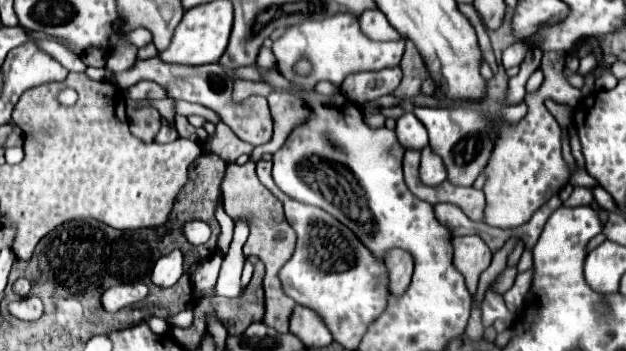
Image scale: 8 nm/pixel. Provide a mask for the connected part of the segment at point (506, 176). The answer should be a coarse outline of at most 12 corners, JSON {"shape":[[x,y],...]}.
{"shape":[[564,58],[520,122],[498,124],[484,168],[486,220],[516,228],[568,184],[562,130],[546,98],[582,98]]}

